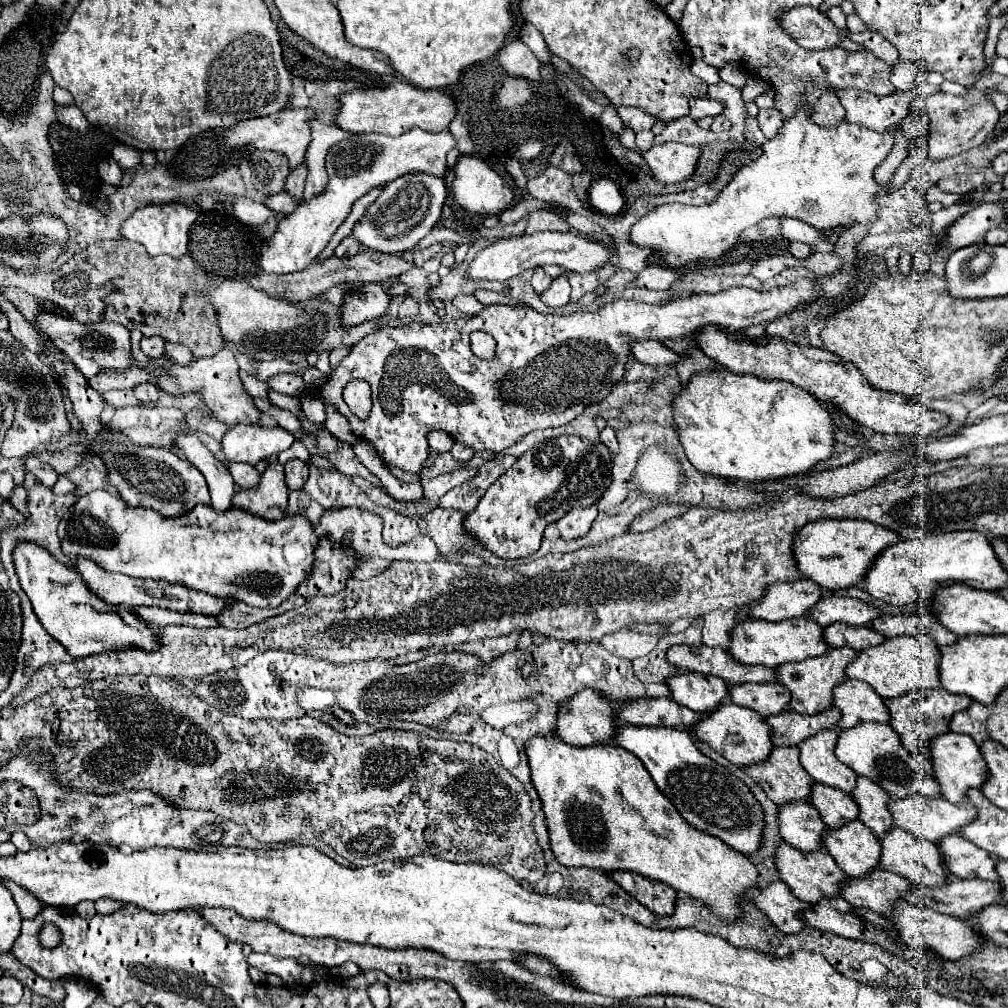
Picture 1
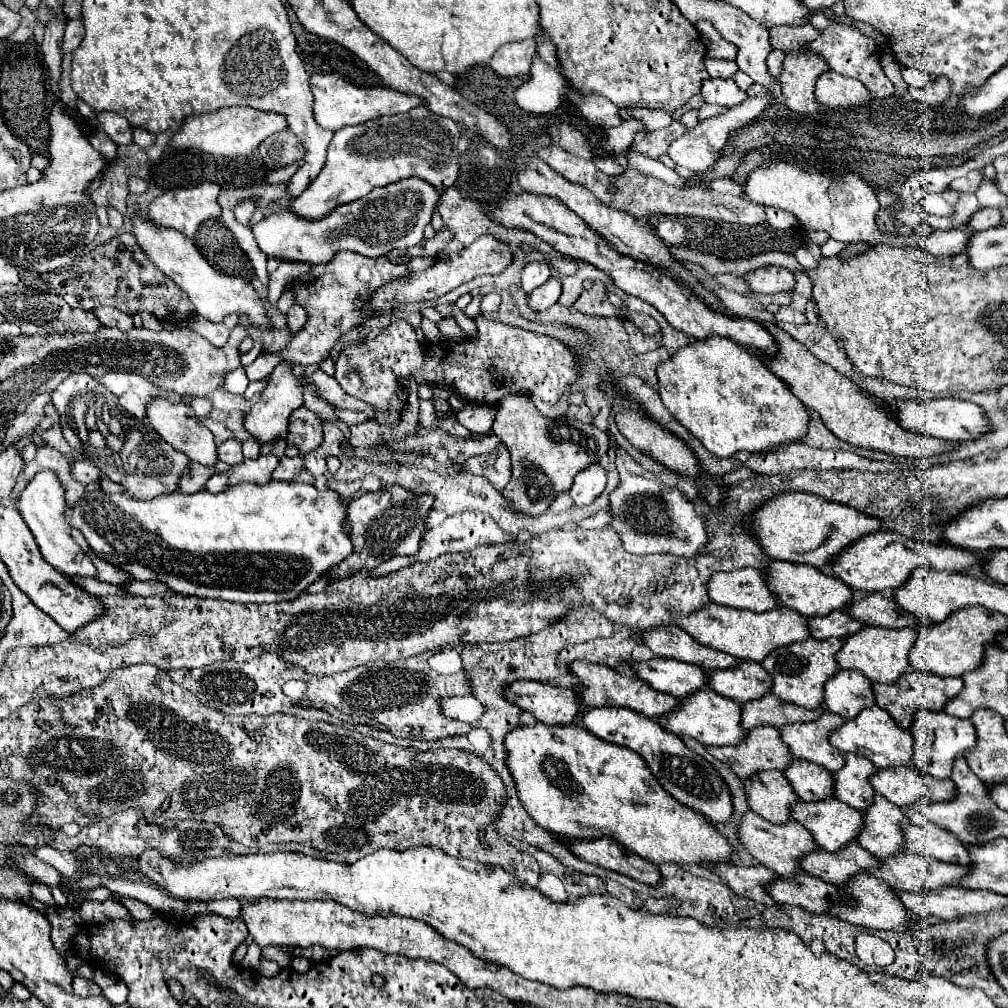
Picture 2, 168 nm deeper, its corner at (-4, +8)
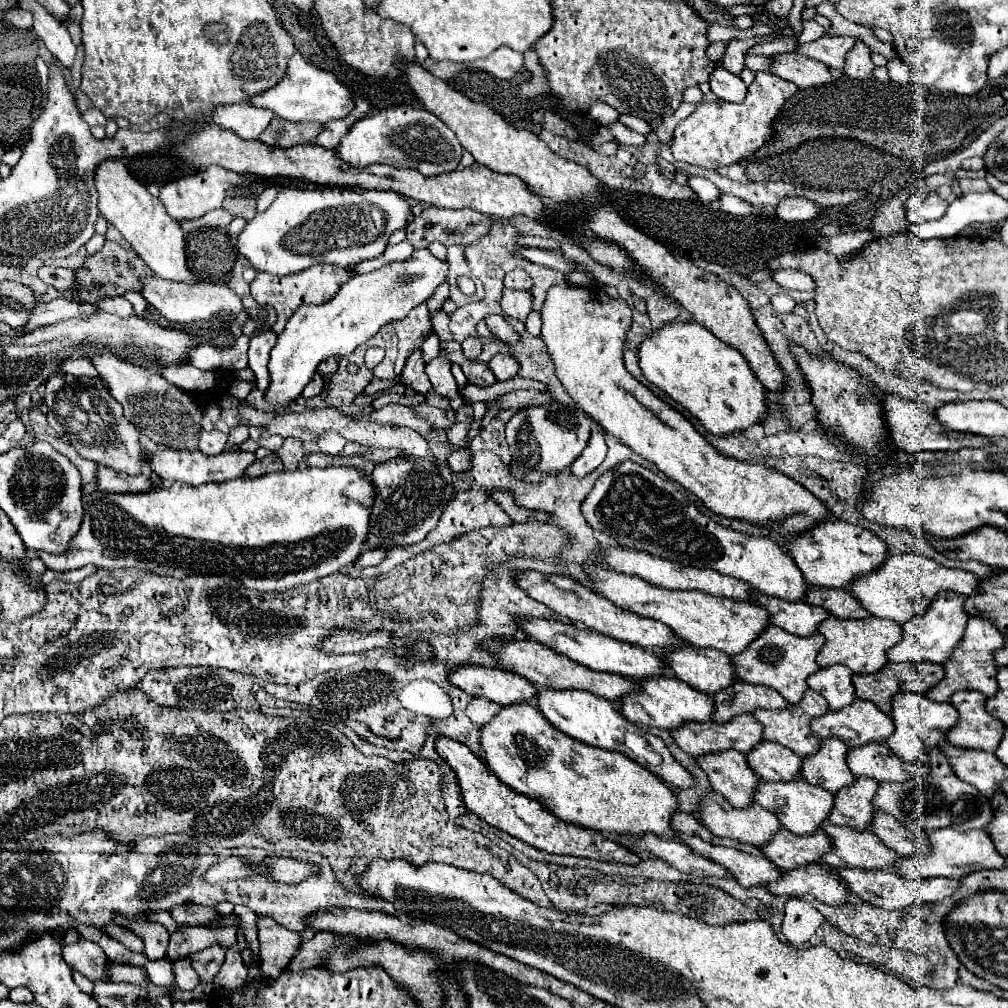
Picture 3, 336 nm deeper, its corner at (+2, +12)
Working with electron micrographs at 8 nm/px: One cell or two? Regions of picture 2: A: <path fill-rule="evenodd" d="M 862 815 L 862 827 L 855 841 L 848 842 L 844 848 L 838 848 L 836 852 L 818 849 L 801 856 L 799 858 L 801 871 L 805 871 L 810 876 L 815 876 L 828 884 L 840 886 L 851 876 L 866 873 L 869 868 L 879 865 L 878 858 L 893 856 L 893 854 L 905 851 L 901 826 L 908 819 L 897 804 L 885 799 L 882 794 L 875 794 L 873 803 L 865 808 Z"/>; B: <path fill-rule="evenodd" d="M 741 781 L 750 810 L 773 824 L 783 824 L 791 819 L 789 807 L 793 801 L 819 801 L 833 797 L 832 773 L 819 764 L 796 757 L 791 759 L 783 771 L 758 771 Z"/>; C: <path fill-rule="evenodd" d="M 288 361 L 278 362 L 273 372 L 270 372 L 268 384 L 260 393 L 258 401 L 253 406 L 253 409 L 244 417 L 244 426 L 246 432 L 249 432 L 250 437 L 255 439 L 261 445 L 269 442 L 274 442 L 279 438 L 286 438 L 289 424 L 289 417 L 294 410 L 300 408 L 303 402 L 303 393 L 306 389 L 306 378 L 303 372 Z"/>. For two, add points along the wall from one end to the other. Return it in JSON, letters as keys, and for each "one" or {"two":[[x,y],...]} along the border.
{"A":{"two":[[855,841],[867,851],[878,857]]},"B":{"two":[[782,771],[782,775],[792,788],[792,791],[800,799]]},"C":"one"}

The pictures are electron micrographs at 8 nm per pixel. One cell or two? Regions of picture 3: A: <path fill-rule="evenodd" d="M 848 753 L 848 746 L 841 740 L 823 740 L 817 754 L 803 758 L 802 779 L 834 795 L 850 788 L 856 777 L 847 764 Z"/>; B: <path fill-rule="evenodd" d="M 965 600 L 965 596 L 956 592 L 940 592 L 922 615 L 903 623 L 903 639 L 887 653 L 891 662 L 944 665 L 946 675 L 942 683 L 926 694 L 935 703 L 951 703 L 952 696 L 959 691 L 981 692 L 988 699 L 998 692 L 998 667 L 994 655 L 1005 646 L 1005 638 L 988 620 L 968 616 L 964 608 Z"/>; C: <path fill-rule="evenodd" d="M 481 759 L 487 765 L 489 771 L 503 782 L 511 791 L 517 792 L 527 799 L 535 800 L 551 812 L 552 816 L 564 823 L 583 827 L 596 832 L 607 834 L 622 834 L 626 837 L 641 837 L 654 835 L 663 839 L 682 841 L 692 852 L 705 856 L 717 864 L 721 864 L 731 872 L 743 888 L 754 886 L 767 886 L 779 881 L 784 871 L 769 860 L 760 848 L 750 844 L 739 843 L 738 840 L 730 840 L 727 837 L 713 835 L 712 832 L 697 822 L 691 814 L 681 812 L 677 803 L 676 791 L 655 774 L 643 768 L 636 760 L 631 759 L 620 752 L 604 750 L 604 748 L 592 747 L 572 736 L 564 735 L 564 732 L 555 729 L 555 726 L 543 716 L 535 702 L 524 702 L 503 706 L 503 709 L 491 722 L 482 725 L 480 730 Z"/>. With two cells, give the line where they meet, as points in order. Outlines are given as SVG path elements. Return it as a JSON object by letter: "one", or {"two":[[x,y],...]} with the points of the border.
{"A":"one","B":{"two":[[970,617],[966,621],[960,642],[951,652],[944,665]]},"C":{"two":[[679,811],[671,818],[670,824],[678,833],[680,840]]}}

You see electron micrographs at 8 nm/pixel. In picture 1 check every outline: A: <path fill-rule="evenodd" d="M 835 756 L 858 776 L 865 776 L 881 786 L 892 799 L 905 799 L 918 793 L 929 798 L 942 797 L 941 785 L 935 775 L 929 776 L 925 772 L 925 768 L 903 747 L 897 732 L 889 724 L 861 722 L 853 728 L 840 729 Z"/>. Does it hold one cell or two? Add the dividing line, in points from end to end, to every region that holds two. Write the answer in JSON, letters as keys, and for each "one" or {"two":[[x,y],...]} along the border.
{"A":"one"}

